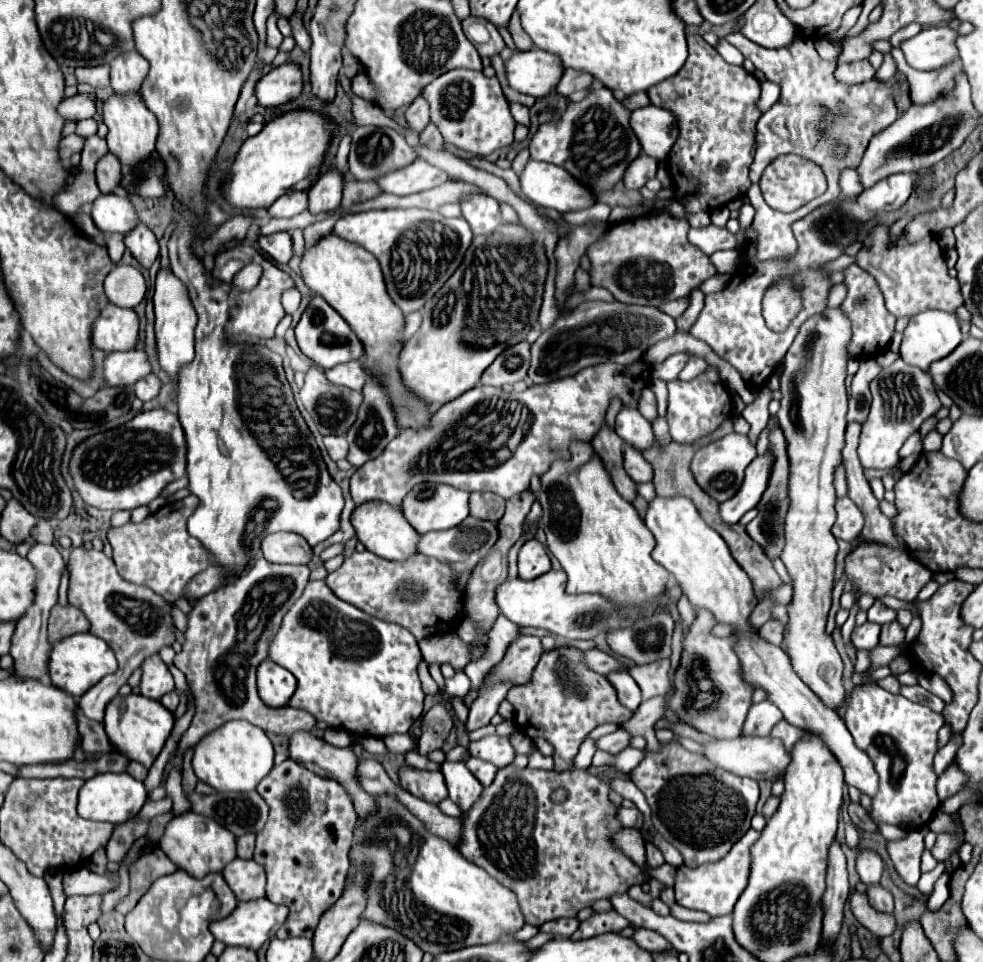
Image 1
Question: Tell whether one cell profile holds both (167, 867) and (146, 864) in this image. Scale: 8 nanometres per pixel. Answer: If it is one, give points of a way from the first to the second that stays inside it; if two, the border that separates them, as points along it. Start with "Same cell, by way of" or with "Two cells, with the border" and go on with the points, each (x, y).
Same cell, by way of (156, 865)

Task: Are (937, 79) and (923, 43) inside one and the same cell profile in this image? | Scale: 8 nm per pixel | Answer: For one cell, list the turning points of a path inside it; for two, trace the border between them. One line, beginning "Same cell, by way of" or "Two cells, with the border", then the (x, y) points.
Two cells, with the border (900, 47), (903, 50), (906, 62), (912, 68), (919, 71), (939, 70), (941, 67), (949, 66), (953, 59), (959, 59)

